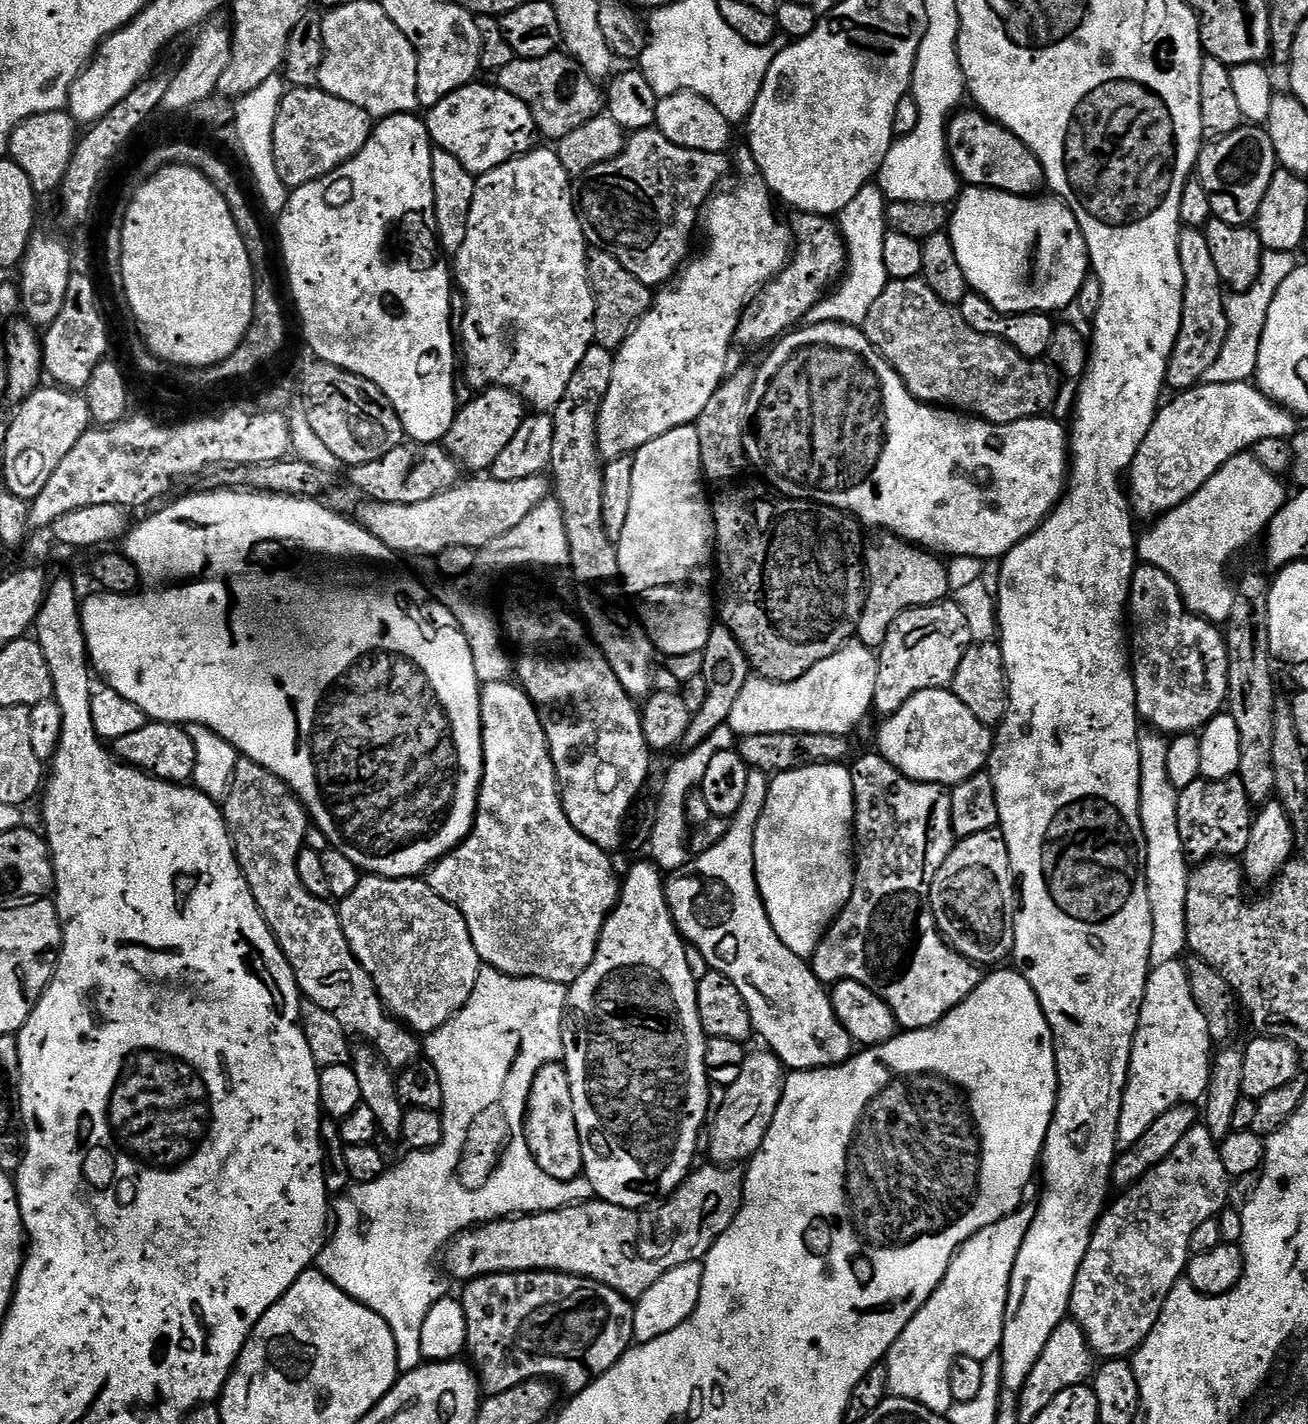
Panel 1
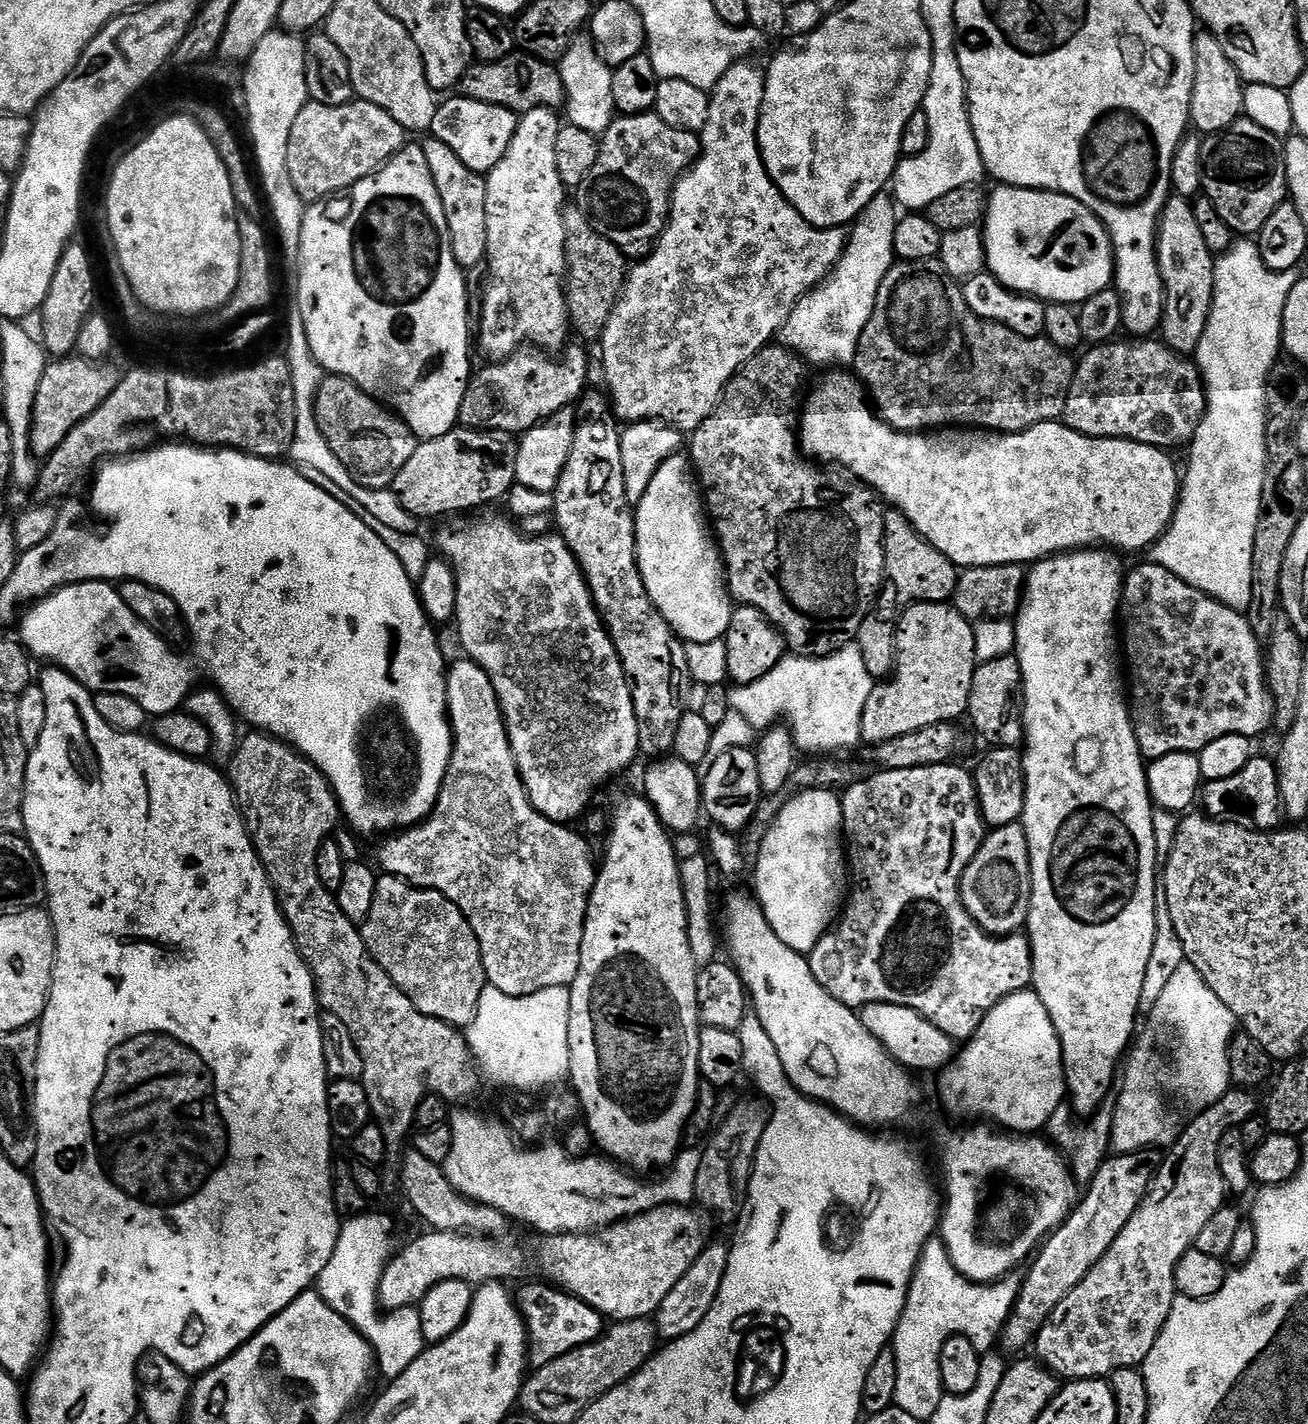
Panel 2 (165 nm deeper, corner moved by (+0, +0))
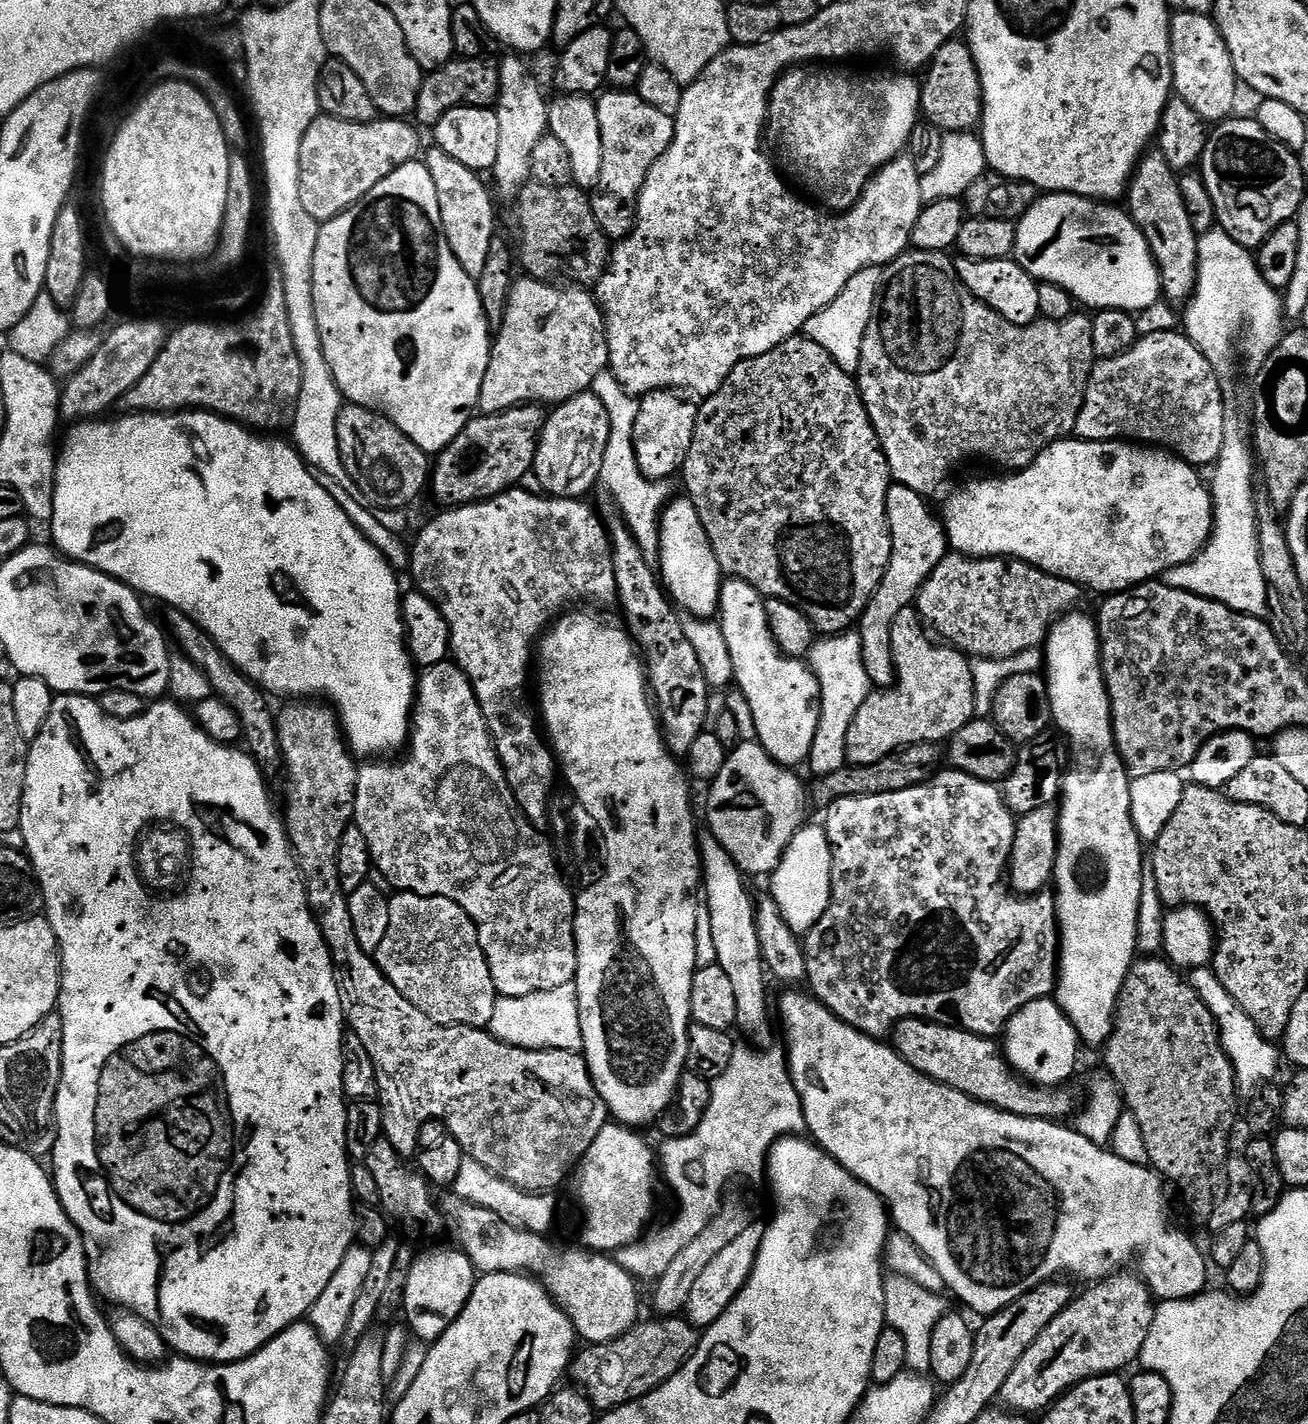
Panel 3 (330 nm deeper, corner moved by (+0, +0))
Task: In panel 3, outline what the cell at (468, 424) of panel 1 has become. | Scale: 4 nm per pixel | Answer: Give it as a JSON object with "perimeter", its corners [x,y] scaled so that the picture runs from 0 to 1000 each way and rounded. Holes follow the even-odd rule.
{"perimeter":[[[395,196],[391,200],[385,225],[376,240],[375,254],[372,257],[372,265],[369,265],[367,277],[366,289],[370,291],[388,289],[399,284],[431,284],[436,279],[450,275],[454,265],[465,258],[465,231],[456,209],[446,201],[400,196]]]}

